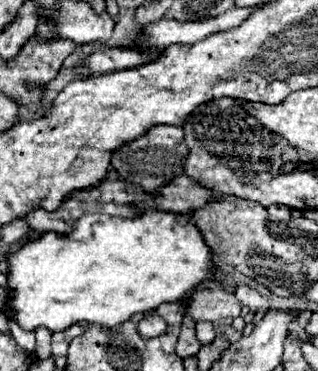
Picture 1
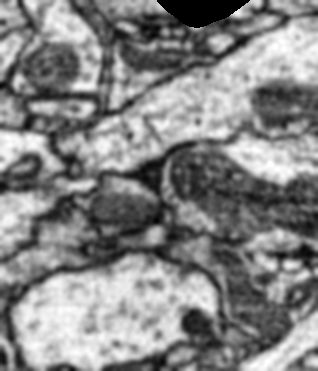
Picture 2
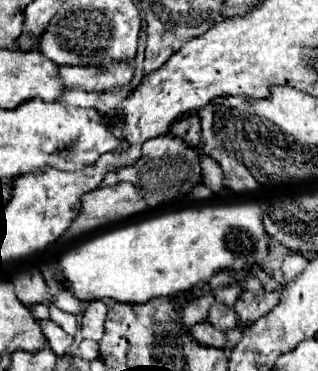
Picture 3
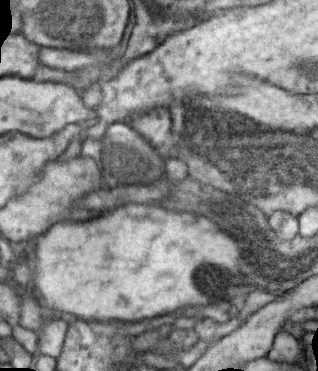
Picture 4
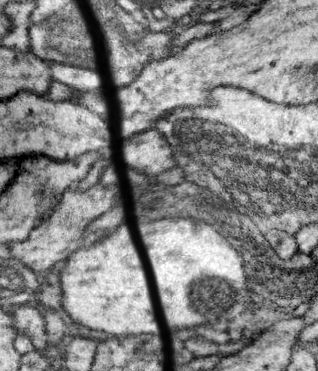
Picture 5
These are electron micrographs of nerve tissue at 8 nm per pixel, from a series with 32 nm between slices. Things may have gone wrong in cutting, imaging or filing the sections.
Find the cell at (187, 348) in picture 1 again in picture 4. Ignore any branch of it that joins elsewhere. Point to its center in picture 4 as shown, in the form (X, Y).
(183, 339)

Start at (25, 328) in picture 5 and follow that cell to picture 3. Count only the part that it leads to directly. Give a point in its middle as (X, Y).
(30, 285)

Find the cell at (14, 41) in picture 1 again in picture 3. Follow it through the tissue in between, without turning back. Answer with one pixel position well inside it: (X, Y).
(41, 11)

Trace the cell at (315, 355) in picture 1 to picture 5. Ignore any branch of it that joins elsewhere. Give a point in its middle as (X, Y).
(304, 365)

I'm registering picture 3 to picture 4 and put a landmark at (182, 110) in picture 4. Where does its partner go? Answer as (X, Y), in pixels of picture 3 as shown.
(209, 107)

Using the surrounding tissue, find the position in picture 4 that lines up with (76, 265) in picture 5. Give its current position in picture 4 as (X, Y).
(56, 241)

